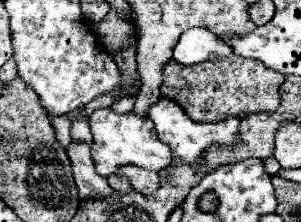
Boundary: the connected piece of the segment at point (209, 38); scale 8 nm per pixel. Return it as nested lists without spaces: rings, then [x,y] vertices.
[[[207,30],[183,32],[173,48],[173,60],[181,64],[201,64],[211,56],[231,56],[233,50],[217,34]]]

